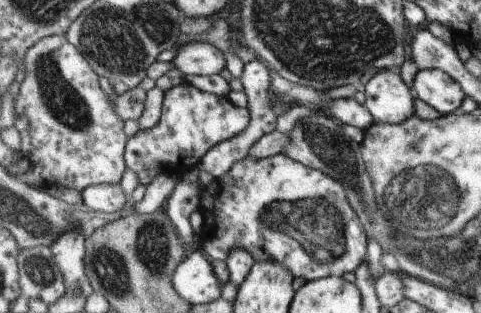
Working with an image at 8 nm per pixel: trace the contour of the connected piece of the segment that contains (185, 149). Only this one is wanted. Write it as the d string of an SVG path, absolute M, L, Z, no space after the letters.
M184 82L165 92L164 106L162 109L162 118L154 129L145 131L141 134L131 136L127 142L126 161L127 168L135 172L140 177L140 184L150 185L158 175L164 174L168 167L174 167L172 163L168 165L166 155L178 155L178 163L184 163L188 157L184 155L206 155L211 152L216 145L231 140L234 136L242 133L250 123L251 113L248 107L237 107L230 101L228 96L212 95L203 90L197 89L194 85Z

